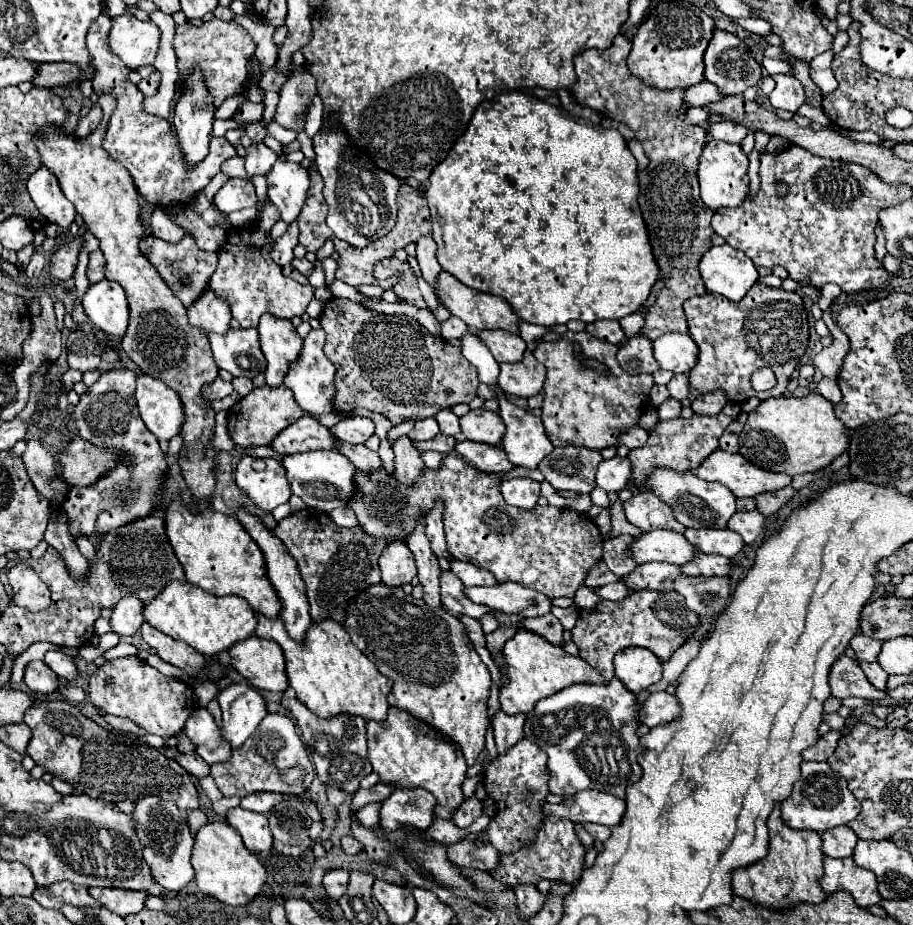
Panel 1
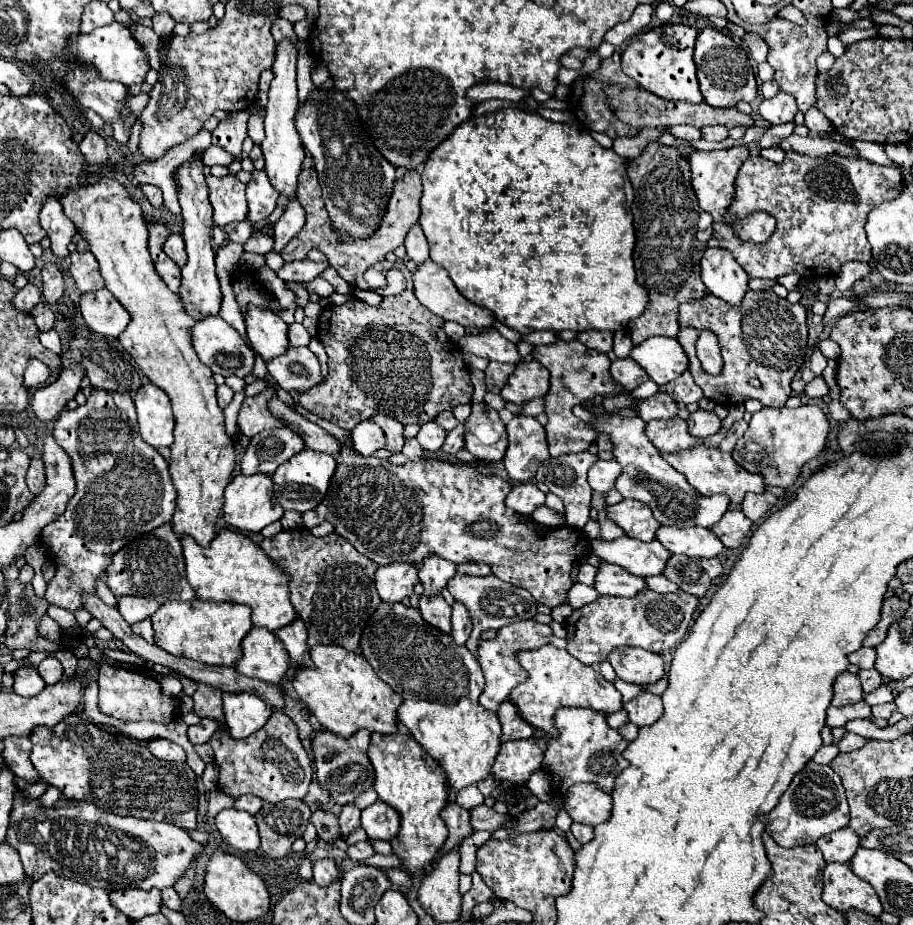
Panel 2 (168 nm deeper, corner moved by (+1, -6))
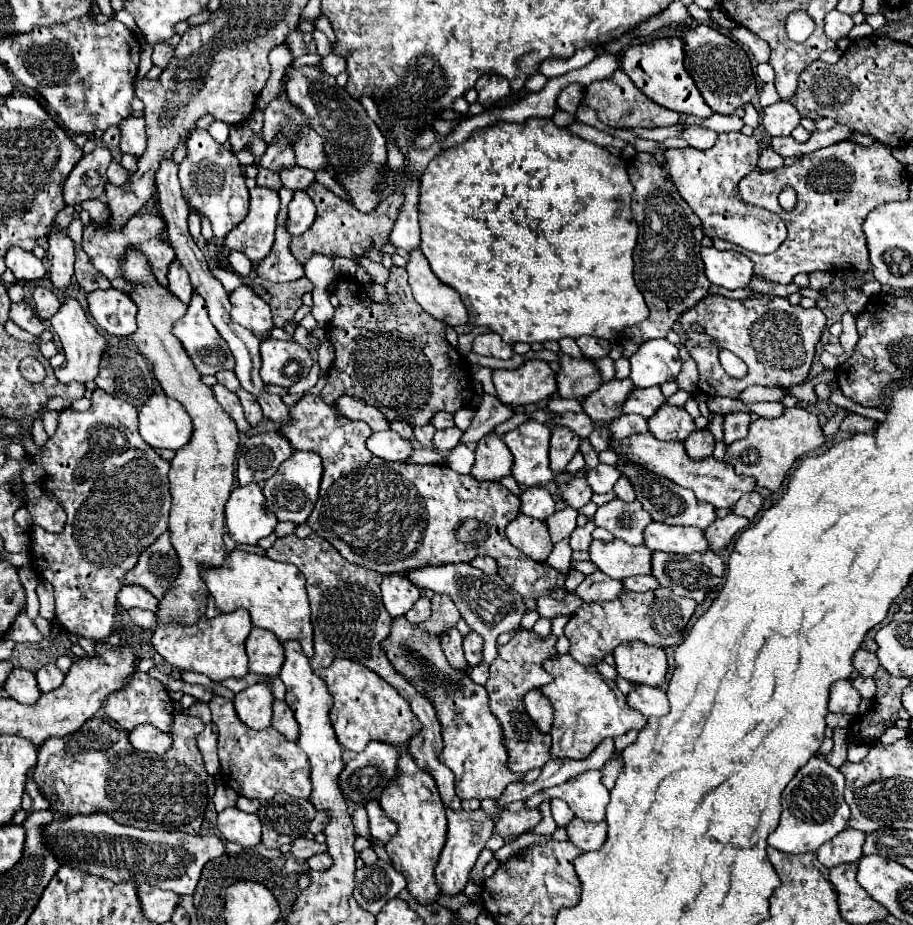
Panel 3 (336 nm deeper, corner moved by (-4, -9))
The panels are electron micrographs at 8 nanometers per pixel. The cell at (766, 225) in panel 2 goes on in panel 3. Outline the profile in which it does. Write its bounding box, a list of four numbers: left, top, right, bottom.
[664,132,786,254]

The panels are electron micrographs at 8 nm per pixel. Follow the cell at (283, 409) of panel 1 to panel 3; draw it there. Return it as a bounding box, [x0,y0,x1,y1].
[236,388,264,426]

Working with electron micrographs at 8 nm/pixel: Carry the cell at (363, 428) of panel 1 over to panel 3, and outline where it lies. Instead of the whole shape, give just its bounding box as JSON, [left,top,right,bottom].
[366,430,412,460]

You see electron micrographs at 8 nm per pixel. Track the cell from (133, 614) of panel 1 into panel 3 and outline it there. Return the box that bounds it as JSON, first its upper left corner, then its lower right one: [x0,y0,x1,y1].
[118,586,156,614]

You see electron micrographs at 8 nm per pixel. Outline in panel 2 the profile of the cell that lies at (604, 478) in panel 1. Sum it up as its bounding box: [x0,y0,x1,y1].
[589,459,619,493]

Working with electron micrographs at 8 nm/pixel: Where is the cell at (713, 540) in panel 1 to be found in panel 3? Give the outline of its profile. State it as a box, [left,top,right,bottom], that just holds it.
[644,522,708,554]

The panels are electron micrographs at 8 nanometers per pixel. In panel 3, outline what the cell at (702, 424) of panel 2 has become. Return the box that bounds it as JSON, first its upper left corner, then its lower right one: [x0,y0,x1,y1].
[684,430,716,460]

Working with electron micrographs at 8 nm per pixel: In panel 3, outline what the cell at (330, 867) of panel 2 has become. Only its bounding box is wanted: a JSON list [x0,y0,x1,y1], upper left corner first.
[308,854,332,870]

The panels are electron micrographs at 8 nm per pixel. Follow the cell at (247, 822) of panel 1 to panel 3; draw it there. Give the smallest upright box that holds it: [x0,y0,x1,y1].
[218,808,260,848]

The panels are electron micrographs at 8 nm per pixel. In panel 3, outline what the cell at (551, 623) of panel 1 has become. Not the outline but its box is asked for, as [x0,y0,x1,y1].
[484,630,556,774]

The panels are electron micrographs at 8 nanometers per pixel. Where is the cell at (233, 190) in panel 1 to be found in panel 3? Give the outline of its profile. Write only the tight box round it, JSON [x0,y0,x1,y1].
[180,130,248,238]

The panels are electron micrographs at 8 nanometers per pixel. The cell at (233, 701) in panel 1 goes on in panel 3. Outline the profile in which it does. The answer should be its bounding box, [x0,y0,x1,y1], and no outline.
[234,684,274,730]

